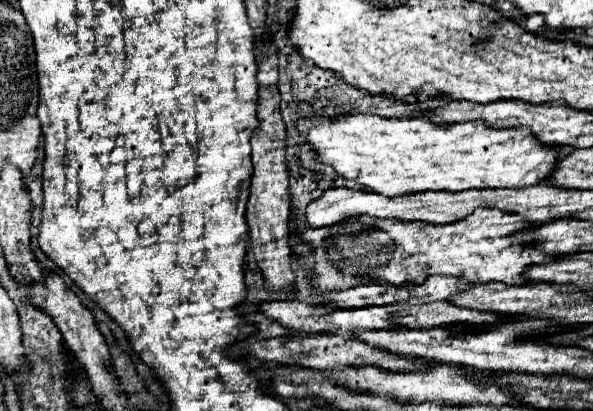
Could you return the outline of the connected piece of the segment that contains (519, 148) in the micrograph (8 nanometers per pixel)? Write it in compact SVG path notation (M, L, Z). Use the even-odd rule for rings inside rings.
M351 113L351 115L339 115L339 117L317 117L313 127L309 127L309 131L307 131L307 145L315 151L319 163L331 165L341 177L355 179L365 189L379 193L379 195L387 195L387 197L417 193L417 191L465 191L465 189L485 189L485 187L491 187L491 189L493 187L529 187L529 185L537 185L537 183L545 181L549 171L553 169L553 165L557 161L557 153L551 147L539 143L529 129L495 129L495 127L487 127L483 121L439 125L439 123L431 123L427 119L385 119L385 117L367 115L367 113Z

